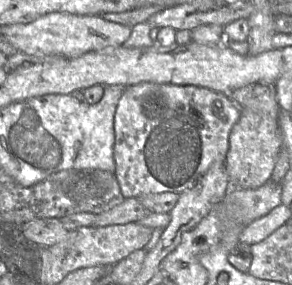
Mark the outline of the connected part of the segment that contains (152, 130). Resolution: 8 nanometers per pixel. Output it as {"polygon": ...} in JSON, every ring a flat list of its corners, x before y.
{"polygon":[[141,82,123,92,114,117,115,176,124,198,173,192,192,188,215,163,224,163,229,135,239,120,241,108,228,96,195,85]]}

